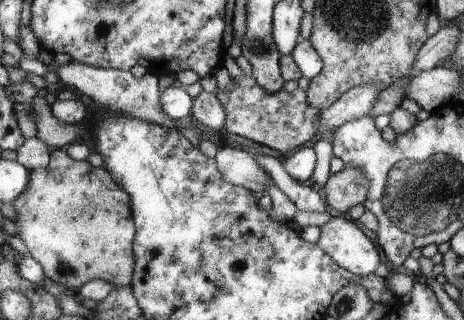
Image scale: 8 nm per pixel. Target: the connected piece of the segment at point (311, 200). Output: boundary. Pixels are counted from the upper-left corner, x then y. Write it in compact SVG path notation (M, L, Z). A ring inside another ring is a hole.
M256 154L256 162L268 172L273 184L282 190L290 201L296 206L297 210L306 212L329 211L322 196L311 187L311 184L297 182L284 170L282 161L272 156Z

